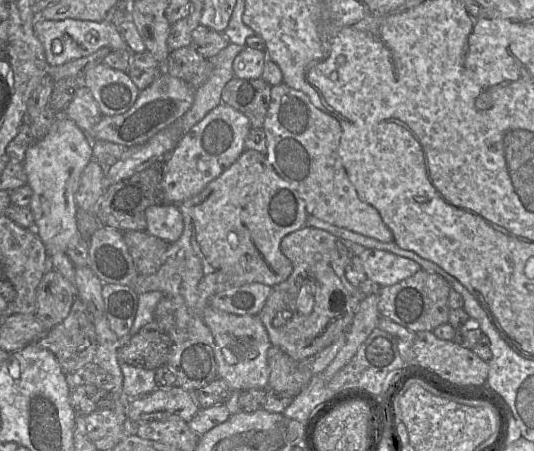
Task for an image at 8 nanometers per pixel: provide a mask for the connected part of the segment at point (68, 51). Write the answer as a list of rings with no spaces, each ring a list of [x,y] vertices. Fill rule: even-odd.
[[[37,17],[34,22],[34,33],[44,47],[46,61],[50,67],[59,66],[71,60],[88,56],[102,47],[108,47],[112,51],[129,49],[116,25],[109,19],[96,22],[72,18],[48,20]],[[55,39],[62,41],[63,50],[60,53],[53,52],[52,44]]]

